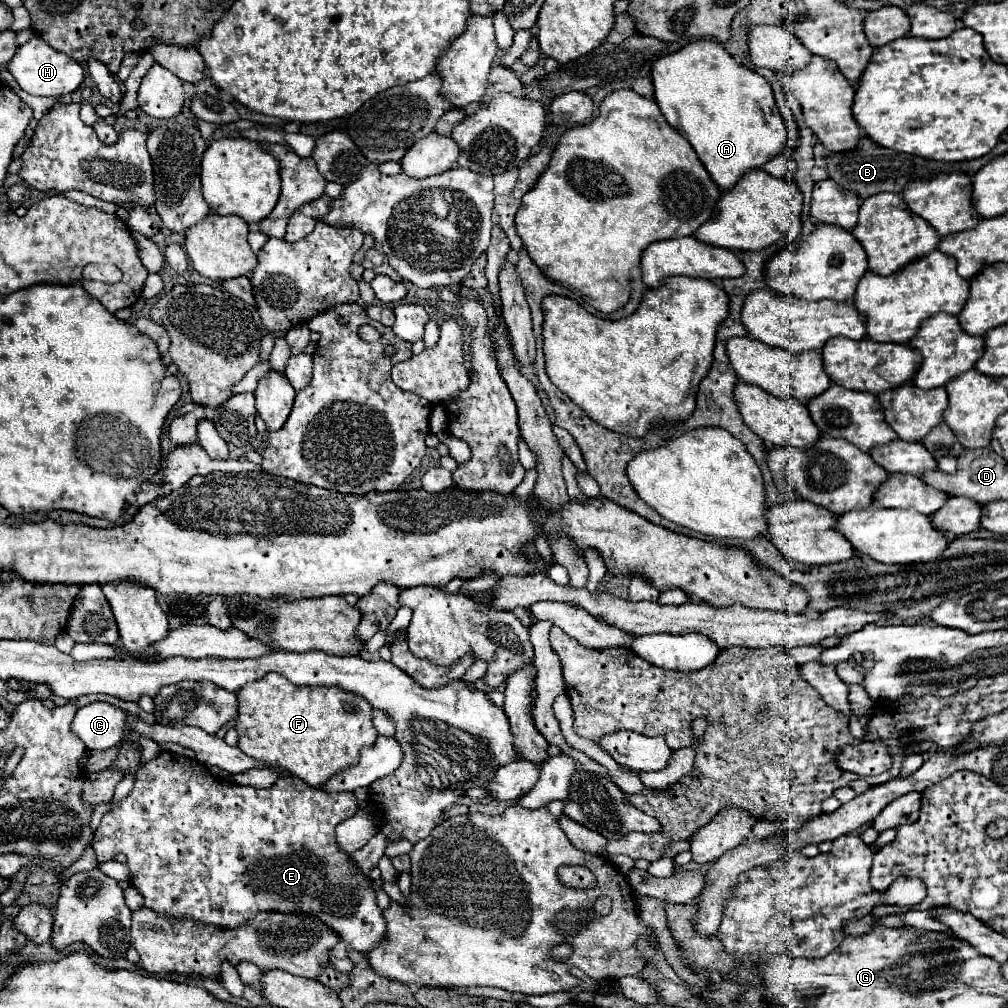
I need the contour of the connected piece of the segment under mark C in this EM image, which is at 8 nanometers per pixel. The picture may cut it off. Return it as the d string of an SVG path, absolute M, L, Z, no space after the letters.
M92 702L78 708L72 730L84 740L88 750L108 750L124 738L124 710L108 702Z

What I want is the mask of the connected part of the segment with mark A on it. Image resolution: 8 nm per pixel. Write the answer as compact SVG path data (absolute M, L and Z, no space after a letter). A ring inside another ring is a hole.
M696 40L672 54L660 56L652 64L652 84L656 104L660 106L666 122L692 144L700 162L722 190L732 188L732 184L736 184L748 170L762 168L770 158L788 148L786 126L778 106L774 104L770 84L758 72L736 64L720 42Z

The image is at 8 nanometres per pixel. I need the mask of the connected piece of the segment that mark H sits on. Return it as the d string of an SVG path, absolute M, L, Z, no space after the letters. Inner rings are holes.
M32 36L26 44L18 46L14 58L8 62L8 70L20 88L32 96L64 96L72 94L84 80L84 70L66 54L54 52L40 36Z

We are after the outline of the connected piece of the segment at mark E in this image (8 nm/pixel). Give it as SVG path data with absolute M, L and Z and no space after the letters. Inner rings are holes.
M160 752L156 758L148 760L146 764L140 764L140 768L136 772L134 788L130 790L130 794L126 798L118 800L118 802L112 802L110 810L102 816L102 824L94 832L92 848L96 850L98 862L112 860L118 852L124 852L128 856L130 884L144 896L144 904L148 908L152 908L154 912L160 912L160 914L166 914L166 916L172 916L172 918L190 916L198 922L214 924L214 926L220 926L220 928L236 928L242 922L252 920L258 912L302 910L302 912L314 914L318 920L322 920L324 924L334 928L338 932L340 940L348 942L358 952L370 952L372 948L376 948L384 942L384 938L386 938L386 920L382 916L382 910L376 904L376 894L370 886L370 880L356 870L356 866L352 864L352 860L346 852L340 852L336 848L336 834L334 834L334 828L342 820L354 816L356 810L358 810L358 806L356 806L356 798L354 798L352 792L338 792L338 794L320 792L316 788L310 788L308 784L304 784L296 776L278 778L274 786L264 788L264 790L256 790L256 788L250 788L250 786L238 786L238 784L232 784L228 780L212 776L208 772L208 768L204 764L200 764L198 760L192 760L192 758L186 758L186 756L176 756L174 752Z

